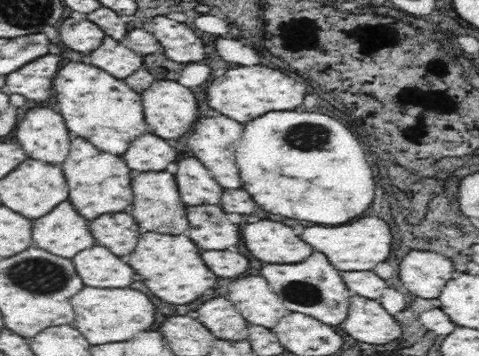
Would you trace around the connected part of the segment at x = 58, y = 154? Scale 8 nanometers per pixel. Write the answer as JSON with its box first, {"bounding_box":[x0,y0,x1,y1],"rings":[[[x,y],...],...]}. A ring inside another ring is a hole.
{"bounding_box":[16,107,70,165],"rings":[[[38,107],[20,119],[16,141],[24,147],[28,159],[38,159],[52,165],[62,165],[70,155],[70,137],[60,113]]]}

